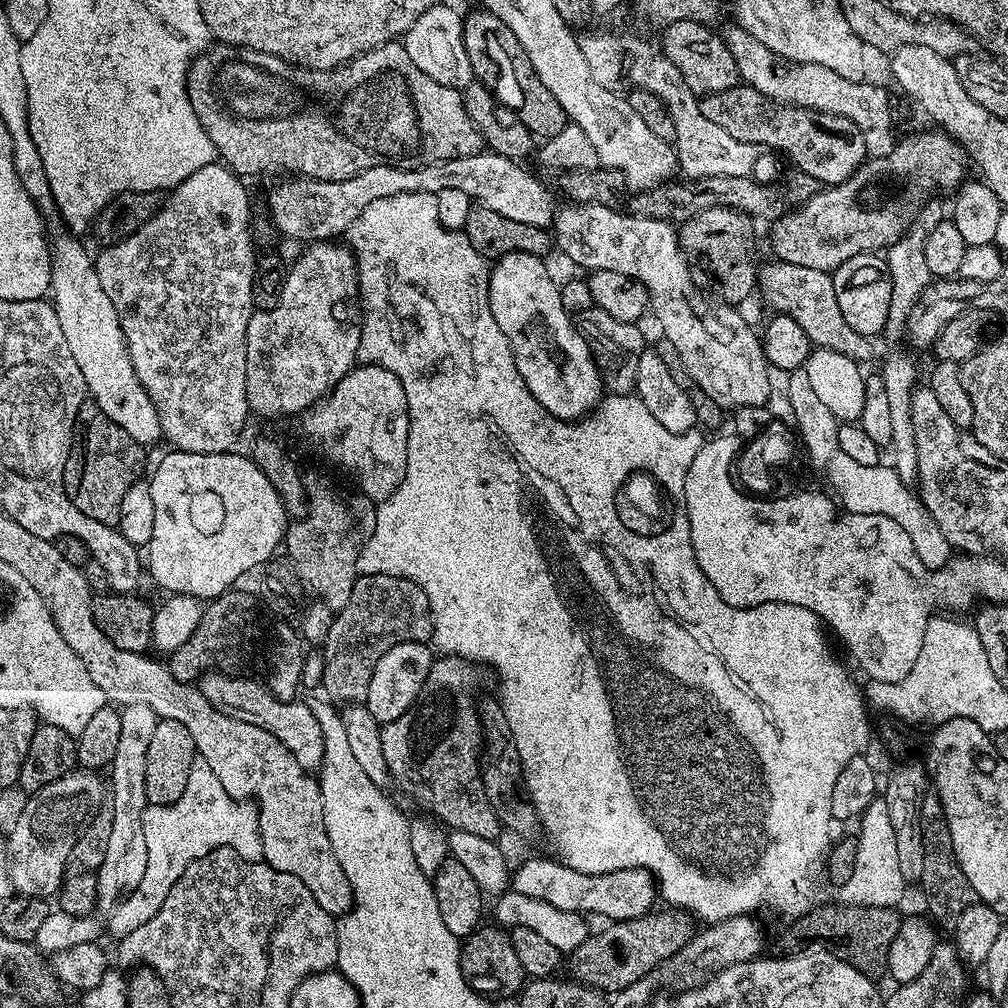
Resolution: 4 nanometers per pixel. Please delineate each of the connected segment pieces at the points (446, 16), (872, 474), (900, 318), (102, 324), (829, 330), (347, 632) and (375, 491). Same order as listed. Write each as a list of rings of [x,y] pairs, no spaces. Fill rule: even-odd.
[[[437,2],[433,8],[426,10],[426,14],[422,14],[422,18],[418,18],[418,22],[404,33],[402,43],[406,54],[410,54],[410,62],[414,62],[423,75],[430,74],[434,82],[463,90],[474,80],[470,54],[466,54],[464,16],[456,13],[450,5]]]
[[[838,450],[827,464],[827,472],[828,484],[833,488],[831,491],[843,511],[894,518],[894,522],[898,522],[898,526],[910,534],[910,542],[914,542],[914,550],[918,550],[918,558],[922,558],[925,568],[939,570],[948,563],[954,552],[952,545],[946,542],[942,530],[938,530],[934,518],[920,503],[917,493],[904,484],[902,478],[898,478],[895,468],[884,462],[862,466]]]
[[[933,198],[921,208],[919,214],[913,220],[908,230],[902,233],[888,249],[886,259],[888,273],[890,274],[890,314],[886,318],[886,326],[882,333],[883,339],[901,340],[906,336],[910,310],[918,302],[918,298],[933,283],[934,278],[930,274],[930,266],[926,266],[926,238],[938,222],[946,218],[946,208],[939,204],[939,199]]]
[[[60,236],[50,244],[50,303],[58,314],[58,326],[62,326],[66,346],[70,346],[70,354],[78,362],[78,370],[82,370],[87,395],[130,438],[145,446],[151,446],[156,439],[159,441],[162,433],[156,407],[142,382],[138,382],[138,374],[134,374],[114,302],[106,298],[106,290],[98,282],[93,253],[88,253],[83,242],[72,236]]]
[[[771,262],[759,269],[758,292],[773,309],[773,313],[789,316],[806,330],[813,346],[834,350],[846,354],[851,360],[865,362],[872,356],[873,341],[867,336],[850,330],[846,318],[842,318],[842,309],[838,306],[838,297],[834,294],[834,282],[831,275],[822,270],[810,270],[806,266]]]
[[[390,574],[357,575],[350,602],[331,617],[332,625],[322,645],[322,692],[340,706],[367,701],[370,678],[378,658],[399,644],[423,644],[432,640],[432,611],[426,594],[414,582]]]
[[[360,364],[347,372],[342,378],[342,382],[338,382],[332,387],[332,391],[320,401],[319,404],[309,408],[303,413],[304,420],[304,436],[329,460],[332,464],[337,464],[340,468],[352,472],[352,476],[357,480],[359,491],[363,492],[369,500],[373,502],[383,502],[394,494],[394,490],[400,487],[400,481],[404,479],[404,464],[408,460],[408,403],[406,402],[406,390],[402,386],[402,382],[394,374],[390,374],[390,370],[381,367],[380,364]]]

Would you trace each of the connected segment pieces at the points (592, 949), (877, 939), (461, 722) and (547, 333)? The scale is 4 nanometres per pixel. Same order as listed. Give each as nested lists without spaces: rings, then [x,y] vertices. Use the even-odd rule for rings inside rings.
[[[669,907],[668,912],[653,910],[633,920],[609,923],[601,932],[593,931],[588,939],[570,953],[571,979],[587,988],[598,988],[605,994],[615,994],[649,976],[659,964],[664,964],[678,950],[692,941],[694,917],[682,908]]]
[[[839,902],[840,904],[824,904],[813,907],[811,912],[805,916],[797,916],[791,921],[792,924],[780,936],[780,944],[785,953],[802,952],[806,948],[824,948],[834,958],[842,958],[854,970],[873,978],[883,977],[888,971],[888,955],[890,954],[890,942],[894,942],[894,934],[898,934],[900,929],[901,913],[896,913],[895,907],[886,906],[861,906],[860,904],[850,904]]]
[[[441,655],[433,659],[430,674],[424,683],[422,699],[409,708],[406,714],[383,725],[380,733],[384,764],[388,767],[389,777],[394,784],[396,780],[397,786],[406,795],[413,796],[422,807],[429,808],[433,812],[431,815],[449,829],[466,830],[469,834],[478,834],[487,840],[496,840],[499,832],[502,832],[502,825],[496,816],[494,806],[490,806],[490,798],[486,798],[486,786],[480,777],[482,733],[476,696],[476,691],[480,688],[480,672],[481,669],[472,661],[457,656]]]
[[[511,252],[499,257],[491,265],[488,277],[490,310],[494,314],[494,322],[498,322],[498,330],[506,334],[508,344],[516,356],[518,374],[522,374],[522,382],[526,382],[530,394],[554,418],[575,422],[587,416],[600,403],[602,377],[587,342],[576,329],[573,317],[566,306],[562,306],[558,280],[552,277],[551,270],[544,263],[539,256],[521,252]]]

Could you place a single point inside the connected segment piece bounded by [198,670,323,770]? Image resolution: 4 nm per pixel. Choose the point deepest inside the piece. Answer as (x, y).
(290, 721)

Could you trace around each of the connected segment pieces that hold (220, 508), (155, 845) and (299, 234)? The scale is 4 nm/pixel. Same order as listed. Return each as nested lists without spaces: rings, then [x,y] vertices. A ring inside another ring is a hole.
[[[168,450],[168,453],[161,458],[156,464],[156,469],[152,472],[152,480],[147,481],[148,489],[150,490],[150,498],[154,498],[154,534],[150,534],[150,542],[146,546],[146,572],[152,575],[152,580],[160,588],[165,588],[165,593],[175,594],[177,596],[195,596],[197,600],[201,602],[211,602],[216,599],[216,597],[222,595],[224,592],[229,591],[233,587],[232,584],[235,580],[240,580],[243,578],[247,572],[252,572],[259,569],[261,566],[268,563],[269,560],[273,559],[277,555],[276,547],[279,549],[284,542],[284,534],[288,530],[290,523],[290,517],[287,510],[282,506],[282,498],[278,498],[278,490],[274,490],[274,486],[270,486],[270,478],[266,478],[266,474],[262,474],[262,470],[256,463],[252,461],[251,455],[244,454],[244,456],[239,456],[239,451],[233,450],[231,452],[223,452],[222,454],[194,454],[193,452],[181,452],[179,450]]]
[[[199,756],[194,760],[187,779],[185,793],[178,802],[158,806],[149,805],[143,812],[143,837],[146,843],[146,874],[142,874],[142,882],[123,897],[111,909],[112,917],[106,920],[106,928],[116,938],[130,934],[130,930],[138,930],[166,902],[166,894],[170,894],[170,886],[178,882],[178,878],[186,870],[186,866],[200,857],[218,848],[233,849],[239,857],[246,861],[259,863],[264,851],[261,846],[259,807],[250,800],[235,798],[225,790],[205,759]]]
[[[481,150],[475,152],[473,156],[466,158],[450,158],[449,160],[439,160],[433,164],[424,164],[421,168],[395,168],[394,166],[370,166],[370,170],[362,170],[358,174],[354,174],[354,178],[346,178],[345,180],[313,180],[311,178],[293,179],[293,184],[280,184],[268,196],[268,212],[272,215],[272,220],[276,223],[276,228],[284,236],[289,236],[292,240],[304,240],[303,242],[332,242],[337,238],[343,237],[347,233],[348,228],[354,222],[354,218],[364,215],[364,211],[372,206],[374,202],[378,202],[378,198],[392,198],[394,194],[426,194],[429,198],[435,197],[437,192],[442,190],[462,190],[462,194],[469,196],[477,205],[494,210],[494,214],[502,214],[502,218],[514,218],[514,222],[526,222],[526,226],[538,226],[545,230],[553,227],[558,211],[557,197],[554,195],[553,189],[546,185],[540,184],[539,180],[530,172],[524,169],[523,163],[517,162],[504,157],[502,154],[491,152],[489,150]]]

